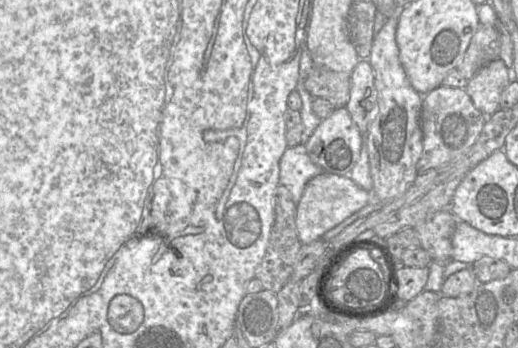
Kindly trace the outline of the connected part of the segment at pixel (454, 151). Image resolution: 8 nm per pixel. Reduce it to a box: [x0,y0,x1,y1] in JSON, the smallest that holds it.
[417,85,487,171]

